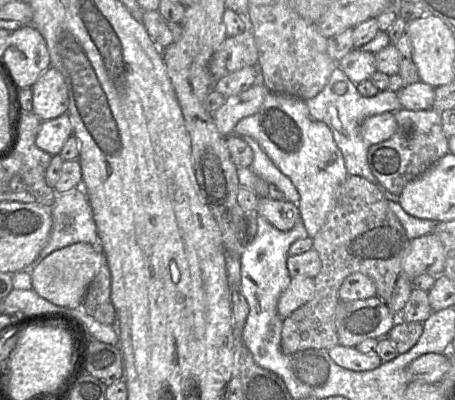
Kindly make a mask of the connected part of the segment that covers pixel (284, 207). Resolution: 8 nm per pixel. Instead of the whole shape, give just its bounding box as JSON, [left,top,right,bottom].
[255,197,301,231]

